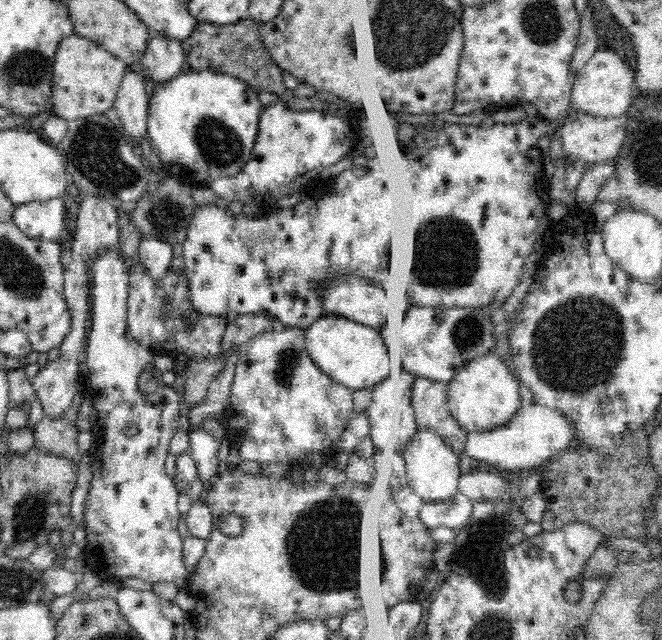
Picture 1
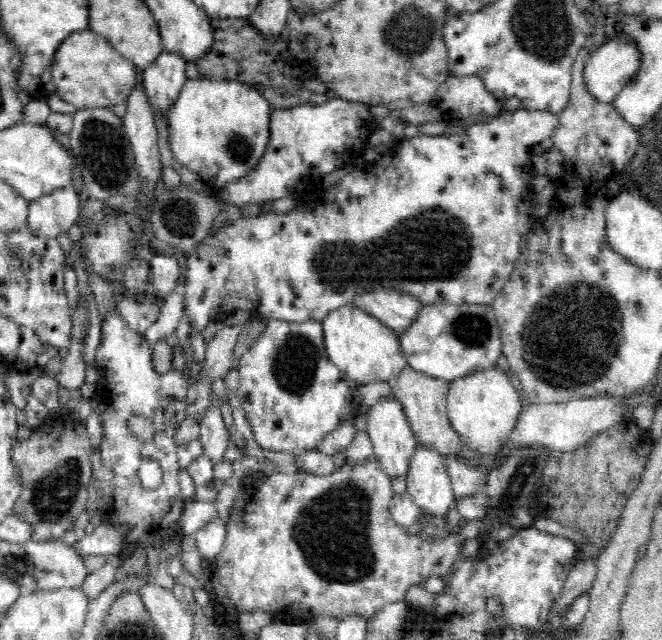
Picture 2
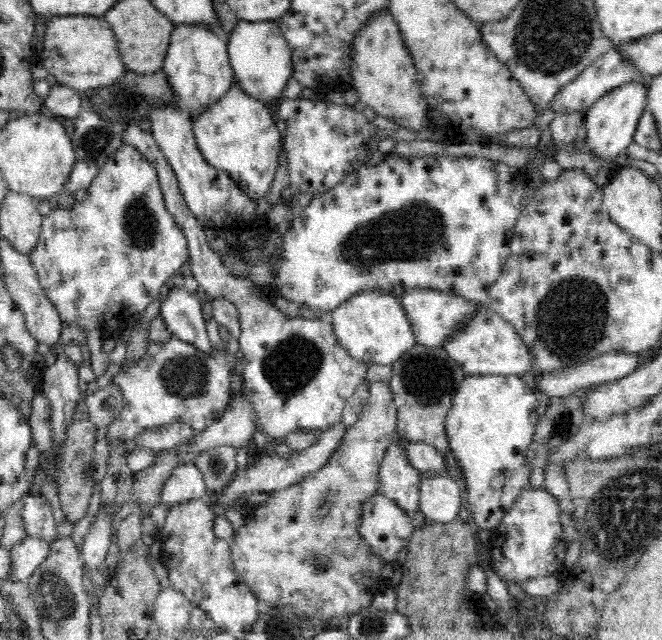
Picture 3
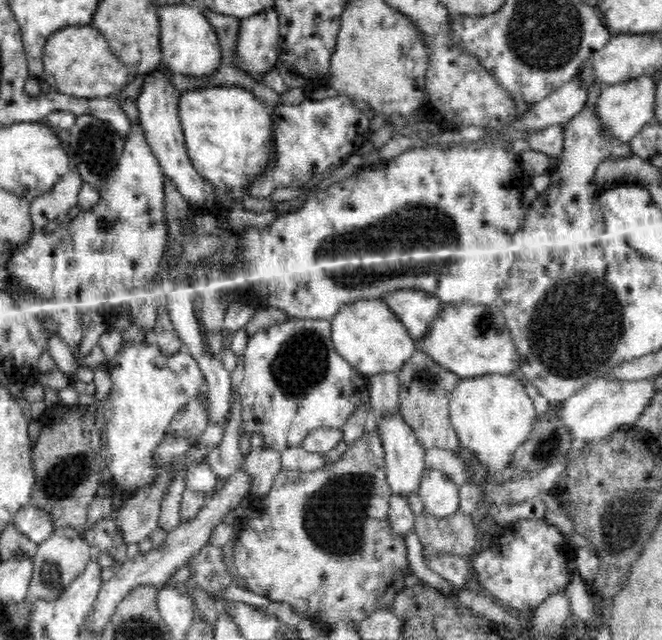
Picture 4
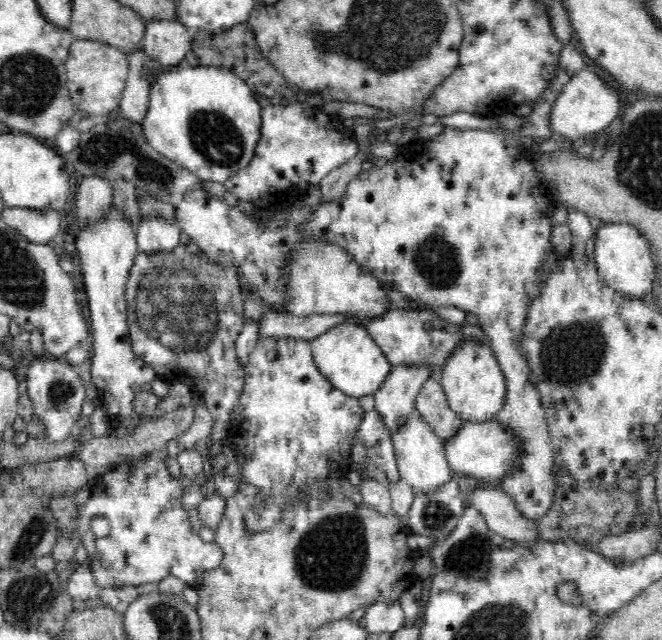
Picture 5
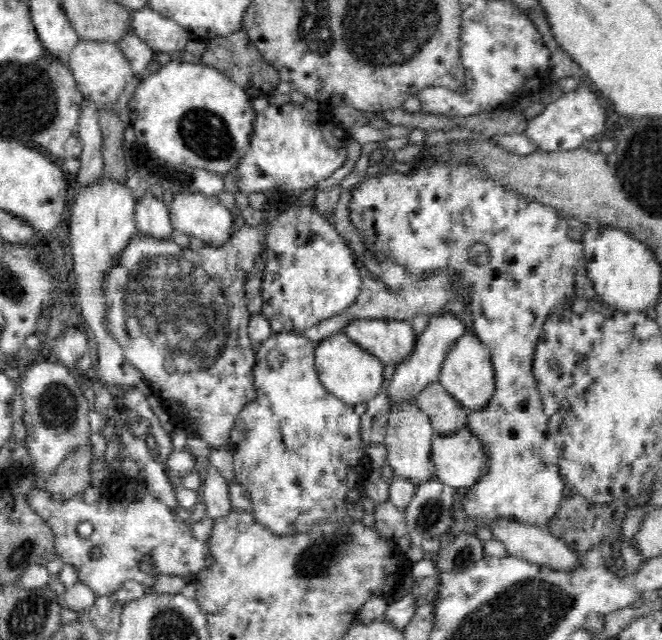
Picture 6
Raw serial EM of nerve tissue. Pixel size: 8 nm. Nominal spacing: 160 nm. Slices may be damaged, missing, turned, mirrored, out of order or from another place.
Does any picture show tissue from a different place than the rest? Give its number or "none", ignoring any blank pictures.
none

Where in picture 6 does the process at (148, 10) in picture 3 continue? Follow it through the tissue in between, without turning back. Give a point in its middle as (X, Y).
(97, 18)

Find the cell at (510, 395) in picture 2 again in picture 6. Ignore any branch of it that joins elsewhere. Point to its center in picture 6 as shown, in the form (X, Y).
(467, 373)

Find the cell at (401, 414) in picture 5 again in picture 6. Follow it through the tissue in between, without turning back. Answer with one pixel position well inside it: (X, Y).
(424, 367)

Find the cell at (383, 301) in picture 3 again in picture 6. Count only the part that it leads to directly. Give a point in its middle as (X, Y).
(349, 372)

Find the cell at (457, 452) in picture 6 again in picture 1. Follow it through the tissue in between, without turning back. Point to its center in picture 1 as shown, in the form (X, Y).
(539, 432)

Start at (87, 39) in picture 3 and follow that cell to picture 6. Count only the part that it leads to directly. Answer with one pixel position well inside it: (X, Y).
(101, 70)

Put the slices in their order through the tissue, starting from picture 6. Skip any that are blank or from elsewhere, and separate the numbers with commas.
6, 5, 1, 2, 4, 3

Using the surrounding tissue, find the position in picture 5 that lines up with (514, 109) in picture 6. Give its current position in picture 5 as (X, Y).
(514, 109)

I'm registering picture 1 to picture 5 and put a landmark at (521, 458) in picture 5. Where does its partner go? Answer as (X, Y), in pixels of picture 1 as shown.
(526, 458)

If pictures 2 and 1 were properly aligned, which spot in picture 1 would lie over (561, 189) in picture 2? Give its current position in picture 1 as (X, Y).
(566, 189)

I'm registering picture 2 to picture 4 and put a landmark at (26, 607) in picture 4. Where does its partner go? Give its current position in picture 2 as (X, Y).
(22, 608)

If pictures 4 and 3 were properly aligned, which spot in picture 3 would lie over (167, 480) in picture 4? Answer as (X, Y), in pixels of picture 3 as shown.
(163, 481)

